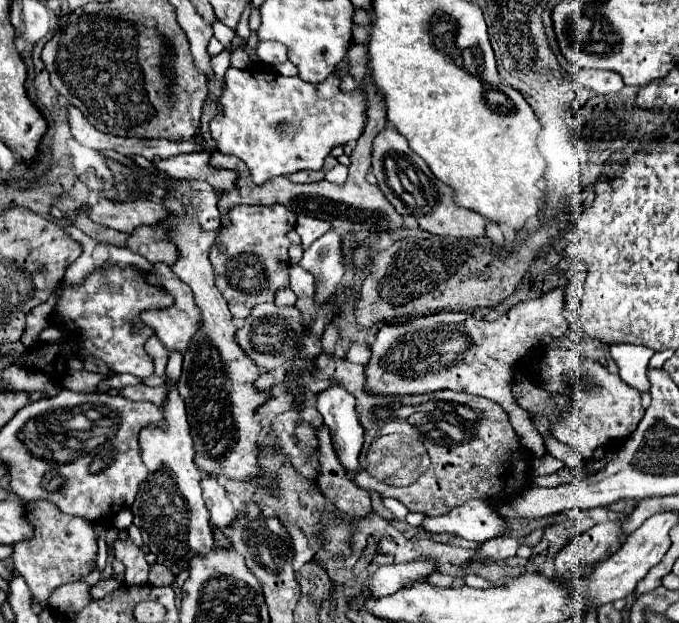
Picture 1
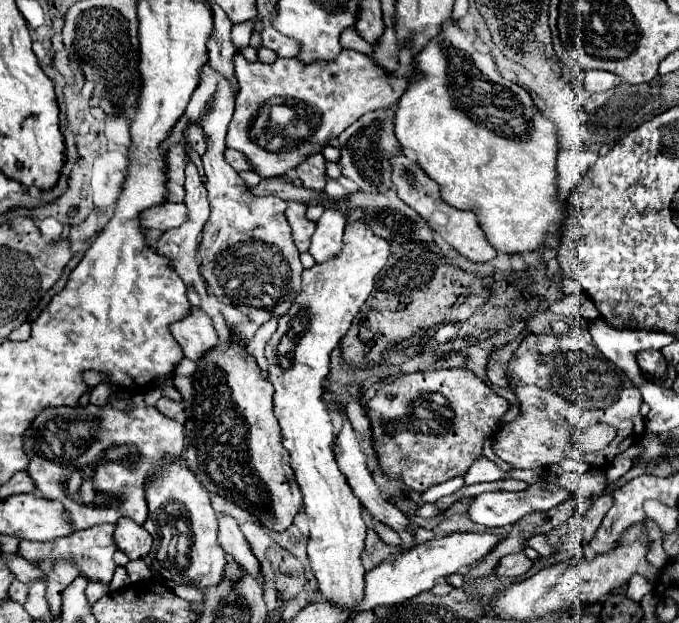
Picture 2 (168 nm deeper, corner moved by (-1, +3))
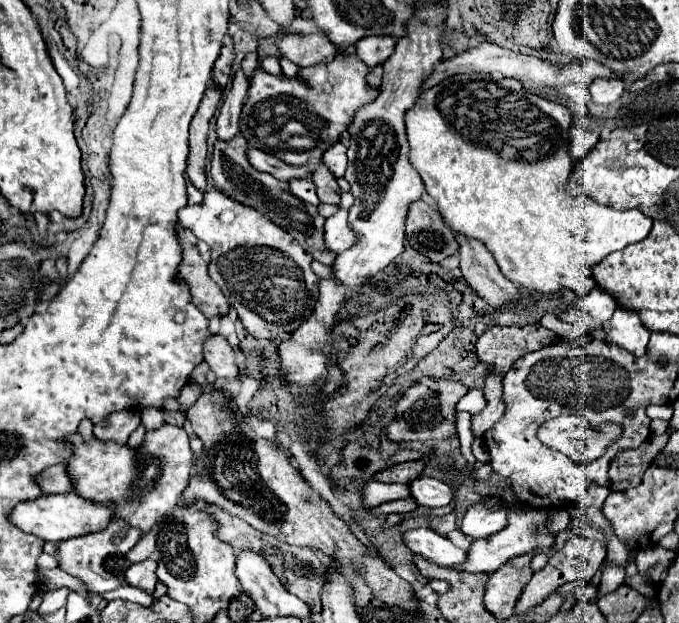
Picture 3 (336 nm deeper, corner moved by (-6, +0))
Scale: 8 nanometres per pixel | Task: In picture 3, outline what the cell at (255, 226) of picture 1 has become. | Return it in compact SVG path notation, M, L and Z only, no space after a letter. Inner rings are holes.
M209 189L201 205L179 209L177 223L209 245L209 277L219 285L229 305L235 307L243 327L253 337L273 339L279 333L293 333L313 311L317 295L317 275L311 271L313 257L305 253L299 241L257 209L231 199L221 189Z

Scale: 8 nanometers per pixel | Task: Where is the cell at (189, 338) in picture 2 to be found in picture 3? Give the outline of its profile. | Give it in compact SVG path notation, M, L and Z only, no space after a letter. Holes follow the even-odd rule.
M211 335L203 343L203 359L219 379L233 379L239 375L233 349L221 335Z

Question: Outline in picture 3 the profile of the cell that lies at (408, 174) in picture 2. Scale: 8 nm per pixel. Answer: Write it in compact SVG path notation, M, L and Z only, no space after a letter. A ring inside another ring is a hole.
M457 235L457 243L461 271L469 287L473 287L493 307L503 307L519 299L519 289L503 277L499 265L495 265L495 259L491 257L491 251L487 251L481 241Z

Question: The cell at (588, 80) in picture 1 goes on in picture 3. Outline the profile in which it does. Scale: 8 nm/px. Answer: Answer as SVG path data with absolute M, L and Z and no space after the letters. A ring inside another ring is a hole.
M597 77L593 83L591 83L591 97L595 103L603 103L603 105L609 105L609 103L615 103L625 91L625 83L623 79L605 79L605 77Z

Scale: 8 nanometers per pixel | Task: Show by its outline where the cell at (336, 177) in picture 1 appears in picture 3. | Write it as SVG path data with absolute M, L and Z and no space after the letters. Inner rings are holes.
M339 207L339 211L325 221L325 245L327 251L343 253L353 245L353 233L347 227L347 209Z

